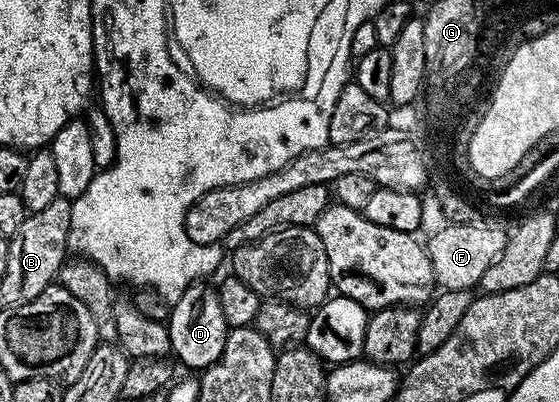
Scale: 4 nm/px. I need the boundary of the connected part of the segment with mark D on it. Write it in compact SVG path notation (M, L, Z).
M191 284L185 287L171 305L168 319L170 349L173 357L178 357L190 372L206 370L218 359L220 352L224 352L228 333L224 308L220 308L217 289L213 285L202 285L206 284Z

